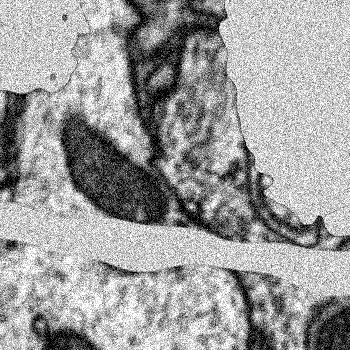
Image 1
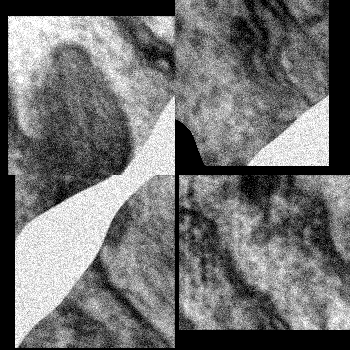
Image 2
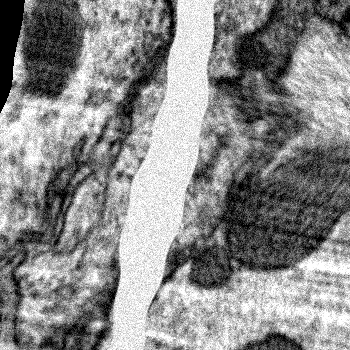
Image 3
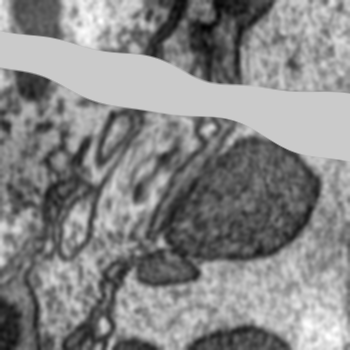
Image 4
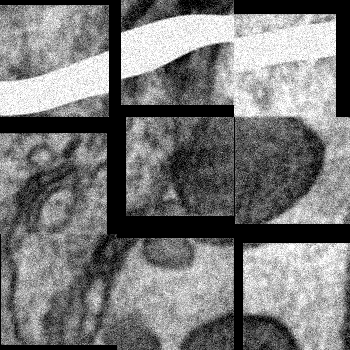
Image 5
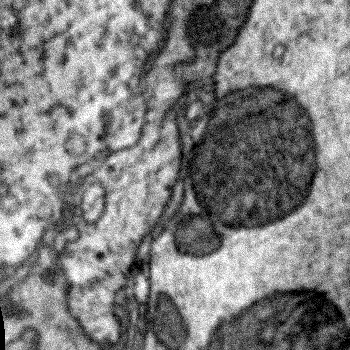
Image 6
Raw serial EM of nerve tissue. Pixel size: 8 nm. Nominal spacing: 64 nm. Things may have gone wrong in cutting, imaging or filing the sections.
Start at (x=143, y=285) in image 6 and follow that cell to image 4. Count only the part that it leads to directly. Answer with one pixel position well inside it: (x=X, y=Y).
(x=103, y=327)

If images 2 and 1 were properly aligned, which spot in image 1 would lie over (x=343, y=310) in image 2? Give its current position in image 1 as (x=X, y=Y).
(x=189, y=178)

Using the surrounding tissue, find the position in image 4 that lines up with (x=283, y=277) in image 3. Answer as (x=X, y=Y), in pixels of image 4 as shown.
(x=259, y=266)

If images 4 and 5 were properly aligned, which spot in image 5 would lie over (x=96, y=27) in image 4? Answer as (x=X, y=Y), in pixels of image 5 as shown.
(x=61, y=12)

